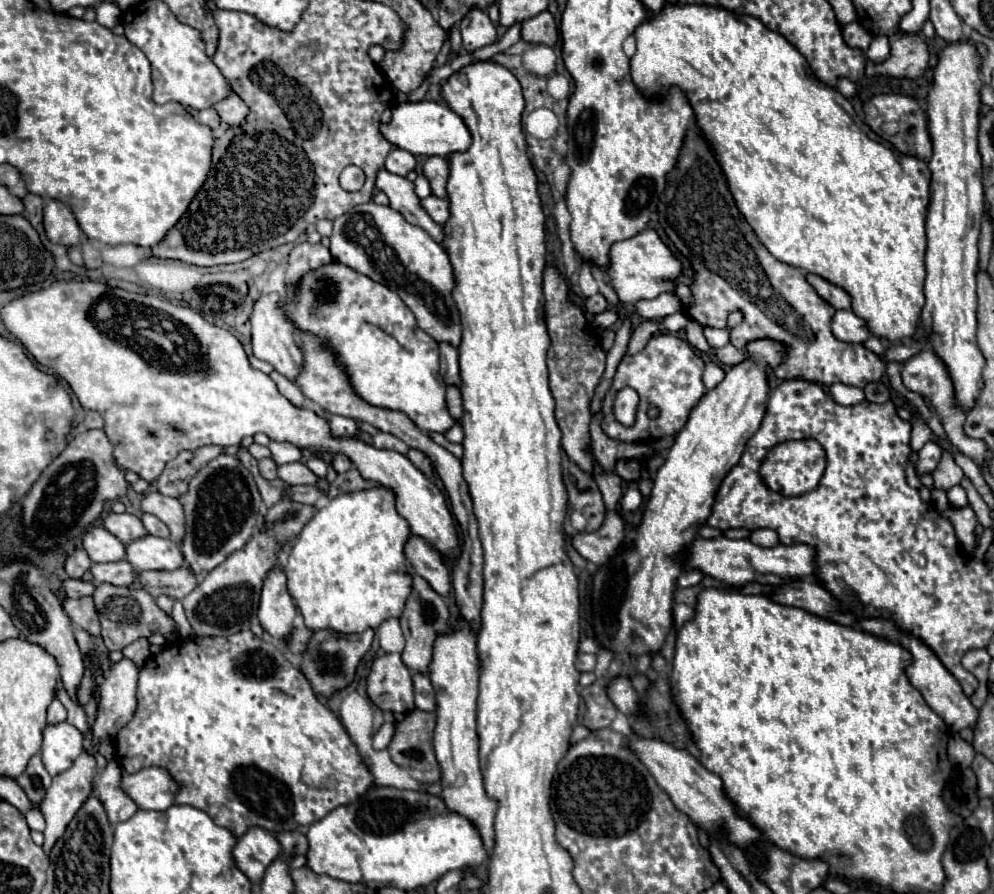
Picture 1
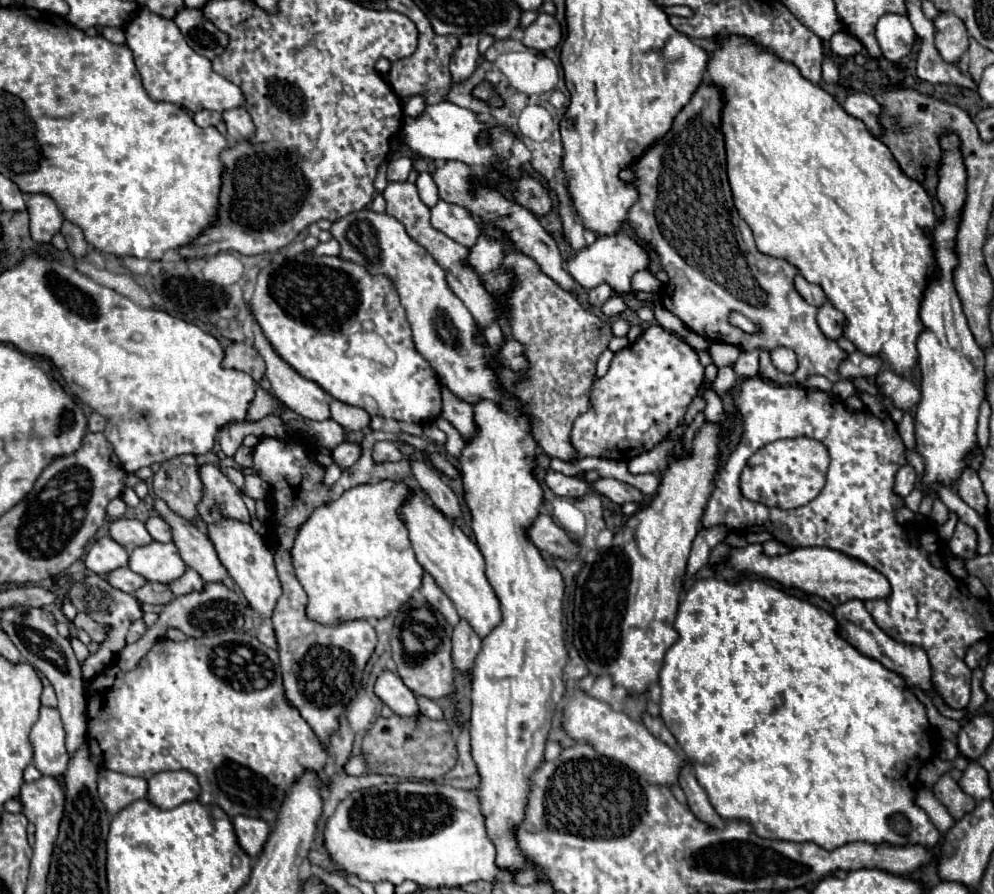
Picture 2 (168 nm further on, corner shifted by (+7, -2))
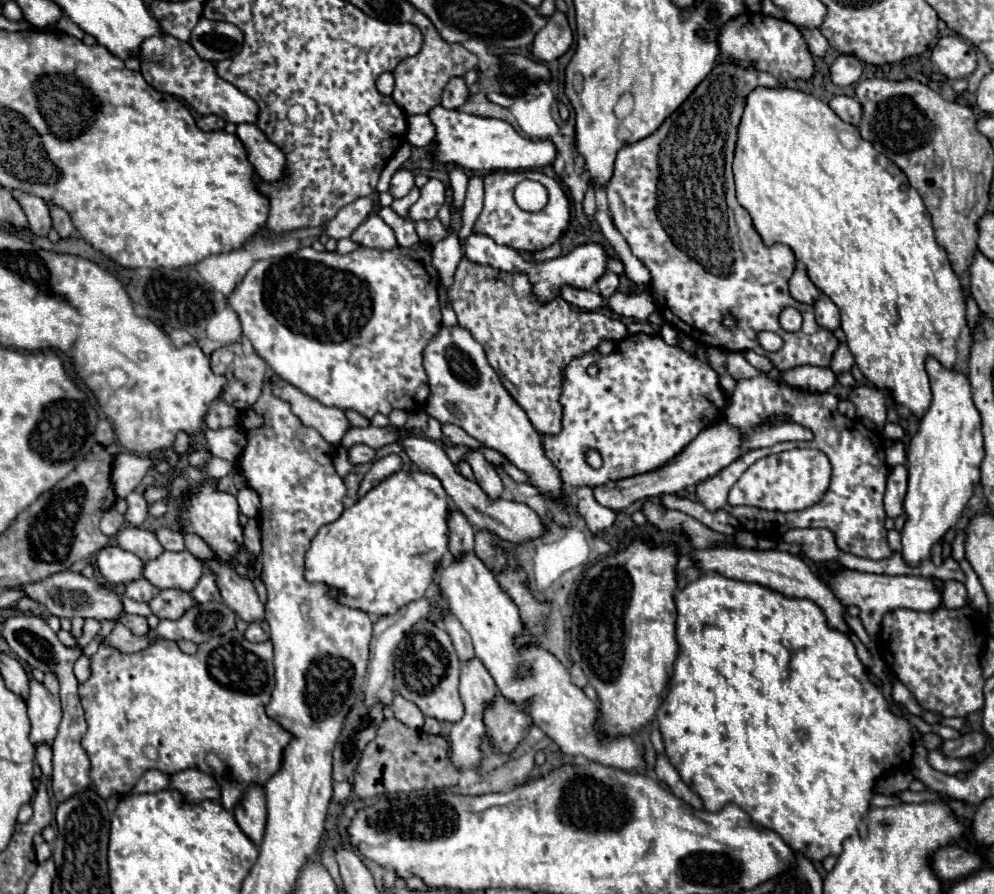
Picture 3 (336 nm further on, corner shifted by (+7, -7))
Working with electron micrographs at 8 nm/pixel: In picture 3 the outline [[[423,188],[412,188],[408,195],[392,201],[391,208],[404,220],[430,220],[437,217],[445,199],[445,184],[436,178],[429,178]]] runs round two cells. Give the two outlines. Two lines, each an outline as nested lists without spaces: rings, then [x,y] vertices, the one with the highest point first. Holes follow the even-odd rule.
[[[429,178],[420,189],[418,201],[410,207],[410,219],[417,223],[419,220],[430,220],[437,217],[445,199],[445,184],[436,178]]]
[[[418,187],[412,188],[408,195],[403,196],[402,198],[396,198],[392,201],[391,208],[404,220],[410,219],[410,207],[414,205],[416,201],[418,201],[418,197],[420,196],[420,189]]]

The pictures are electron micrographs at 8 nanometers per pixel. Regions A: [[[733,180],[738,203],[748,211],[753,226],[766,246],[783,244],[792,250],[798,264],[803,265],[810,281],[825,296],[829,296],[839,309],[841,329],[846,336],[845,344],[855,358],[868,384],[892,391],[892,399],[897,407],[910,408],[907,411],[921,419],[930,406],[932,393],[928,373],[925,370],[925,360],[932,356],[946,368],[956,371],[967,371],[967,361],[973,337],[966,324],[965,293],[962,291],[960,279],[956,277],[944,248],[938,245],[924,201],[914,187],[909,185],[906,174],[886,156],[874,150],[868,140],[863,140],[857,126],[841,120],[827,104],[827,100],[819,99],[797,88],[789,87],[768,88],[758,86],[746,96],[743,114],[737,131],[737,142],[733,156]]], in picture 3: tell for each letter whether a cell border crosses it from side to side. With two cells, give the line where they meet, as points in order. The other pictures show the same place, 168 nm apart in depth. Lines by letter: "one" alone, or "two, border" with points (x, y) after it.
A: one

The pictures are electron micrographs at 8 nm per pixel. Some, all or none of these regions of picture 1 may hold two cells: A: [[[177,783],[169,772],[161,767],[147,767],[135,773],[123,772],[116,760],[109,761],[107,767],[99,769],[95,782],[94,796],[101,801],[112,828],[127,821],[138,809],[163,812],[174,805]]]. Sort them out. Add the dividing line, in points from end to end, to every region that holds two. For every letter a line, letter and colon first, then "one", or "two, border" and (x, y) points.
A: two, border (123, 772), (118, 786), (138, 808)

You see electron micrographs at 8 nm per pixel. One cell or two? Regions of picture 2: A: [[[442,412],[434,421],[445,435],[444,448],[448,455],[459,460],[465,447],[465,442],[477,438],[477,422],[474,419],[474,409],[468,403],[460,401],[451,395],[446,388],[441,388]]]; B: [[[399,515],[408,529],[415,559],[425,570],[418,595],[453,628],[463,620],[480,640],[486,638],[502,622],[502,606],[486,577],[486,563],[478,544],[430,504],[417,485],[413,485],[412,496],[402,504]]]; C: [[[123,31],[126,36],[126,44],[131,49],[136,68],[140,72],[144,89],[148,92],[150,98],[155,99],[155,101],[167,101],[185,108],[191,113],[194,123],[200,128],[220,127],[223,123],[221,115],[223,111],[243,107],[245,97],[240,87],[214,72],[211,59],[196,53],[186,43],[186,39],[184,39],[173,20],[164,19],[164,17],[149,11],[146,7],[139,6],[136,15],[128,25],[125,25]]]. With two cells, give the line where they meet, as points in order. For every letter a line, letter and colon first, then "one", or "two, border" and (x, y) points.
A: two, border (440, 416), (457, 431), (464, 442)
B: two, border (424, 572), (430, 575), (435, 584), (448, 597), (461, 619)
C: two, border (220, 114), (215, 110), (203, 109), (196, 111), (192, 115)

